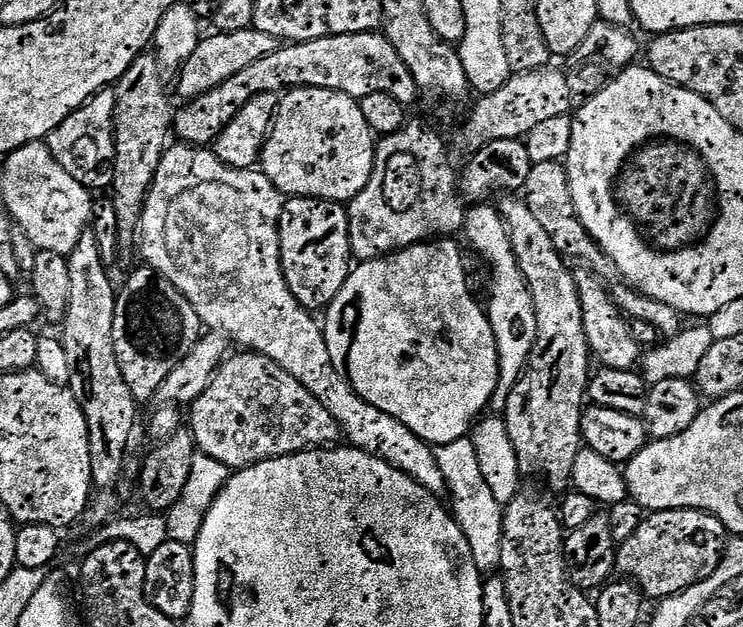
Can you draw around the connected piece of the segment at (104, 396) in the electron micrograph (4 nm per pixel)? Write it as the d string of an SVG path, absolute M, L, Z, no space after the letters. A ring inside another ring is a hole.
M89 230L78 238L78 246L67 256L70 266L70 306L62 325L64 349L70 358L72 379L70 387L80 397L84 407L92 455L92 479L95 487L108 490L120 480L128 464L128 447L136 432L138 405L130 386L122 378L114 346L114 314L116 313L117 285L112 285L100 240Z

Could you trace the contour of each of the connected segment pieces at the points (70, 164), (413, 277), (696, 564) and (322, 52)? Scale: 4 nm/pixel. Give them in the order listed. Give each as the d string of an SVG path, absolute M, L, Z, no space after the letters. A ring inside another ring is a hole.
M111 87L103 88L85 102L81 108L74 110L66 122L62 122L46 137L48 149L55 153L57 160L79 184L89 190L96 188L111 189L114 174L110 165L116 159L116 93Z
M437 238L402 248L390 256L357 263L328 305L328 317L322 320L330 358L352 383L354 391L370 406L378 406L390 418L398 418L402 426L410 426L418 438L433 446L465 439L485 411L483 408L491 405L500 382L500 359L492 323L468 289L464 256L454 241Z
M671 508L645 517L625 540L619 541L616 572L631 580L649 601L677 596L718 570L726 551L726 529L718 517L700 508Z
M379 31L359 32L327 36L299 42L288 42L278 46L274 54L258 58L258 62L230 74L226 82L206 90L206 94L195 96L181 103L174 112L174 132L183 143L193 146L212 146L226 130L226 126L259 92L283 94L293 88L321 88L334 90L355 100L366 98L366 94L390 94L405 106L412 106L418 89L406 62L398 58L398 50Z

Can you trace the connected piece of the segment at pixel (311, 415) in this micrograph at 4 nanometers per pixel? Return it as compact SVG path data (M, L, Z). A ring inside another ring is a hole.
M244 350L239 354L241 356L232 354L225 359L210 386L206 386L203 394L190 406L190 431L196 439L197 449L203 455L225 464L230 470L239 470L275 456L289 456L304 452L307 448L332 446L341 439L342 433L338 422L334 422L334 414L330 414L330 410L326 410L326 406L322 406L322 402L318 402L318 398L314 398L314 394L310 394L310 390L298 382L298 378L286 374L278 362L257 352Z

